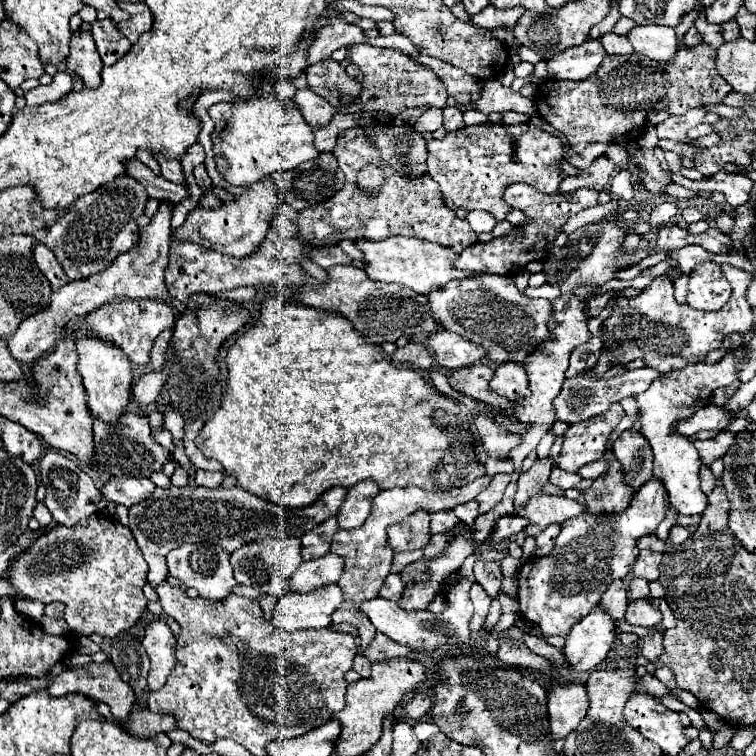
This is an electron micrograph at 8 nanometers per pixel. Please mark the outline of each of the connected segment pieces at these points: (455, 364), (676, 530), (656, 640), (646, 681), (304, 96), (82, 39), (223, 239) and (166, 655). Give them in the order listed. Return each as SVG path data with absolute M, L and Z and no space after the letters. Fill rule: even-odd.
M448 330L430 334L428 350L432 352L436 364L440 368L448 368L448 370L458 370L462 366L472 366L472 364L478 364L484 360L484 350L480 350L480 346L476 346Z
M672 526L670 530L670 544L680 546L684 540L688 540L696 532L696 526Z
M652 632L642 640L642 656L648 662L656 664L660 660L662 652L664 652L664 646L662 646L662 634L660 632Z
M644 674L638 682L636 682L636 688L640 688L640 692L648 692L656 698L668 694L668 688L654 676L654 674Z
M302 88L294 94L294 102L300 110L300 114L304 116L304 120L316 128L316 126L324 126L324 122L328 122L328 118L332 118L332 114L336 114L338 110L334 106L330 106L324 98L320 98L318 94L314 94L308 88Z
M86 30L80 36L72 36L70 40L70 56L66 58L66 66L70 72L84 80L86 88L98 88L102 78L102 58L96 50L92 34Z
M264 178L264 182L256 182L248 186L248 192L242 194L236 202L226 202L218 210L208 208L194 208L188 212L184 224L172 232L178 242L192 242L220 254L228 254L234 258L248 258L256 252L256 248L264 242L264 232L268 230L276 208L282 204L282 196L274 178Z
M152 620L146 626L142 644L152 662L150 672L148 672L148 688L158 690L160 686L164 686L166 678L174 670L176 638L174 638L170 626L166 624L166 620Z

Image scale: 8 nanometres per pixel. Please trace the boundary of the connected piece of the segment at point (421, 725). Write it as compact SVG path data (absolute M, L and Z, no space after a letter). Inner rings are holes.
M416 722L414 724L414 734L416 734L416 738L420 738L420 742L426 742L426 740L430 740L432 736L436 736L440 730L438 730L438 726L434 724L434 722Z

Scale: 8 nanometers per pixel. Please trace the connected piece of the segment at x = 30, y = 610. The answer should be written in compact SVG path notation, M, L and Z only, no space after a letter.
M18 600L16 602L16 612L26 616L28 620L34 620L34 622L40 622L42 614L44 614L44 604L40 602L24 602L24 600Z

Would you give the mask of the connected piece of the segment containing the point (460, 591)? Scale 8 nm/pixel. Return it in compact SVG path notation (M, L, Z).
M470 556L462 570L460 570L460 584L454 586L450 590L450 604L444 612L440 614L432 614L428 610L404 610L398 606L398 602L392 600L384 600L384 598L374 598L364 602L360 608L362 612L370 618L370 622L376 626L378 632L386 634L390 640L408 646L414 652L430 652L430 650L438 650L438 648L468 648L470 644L470 618L472 618L472 602L468 598L470 586L474 582L474 574L472 574L472 566L474 566L474 558Z

